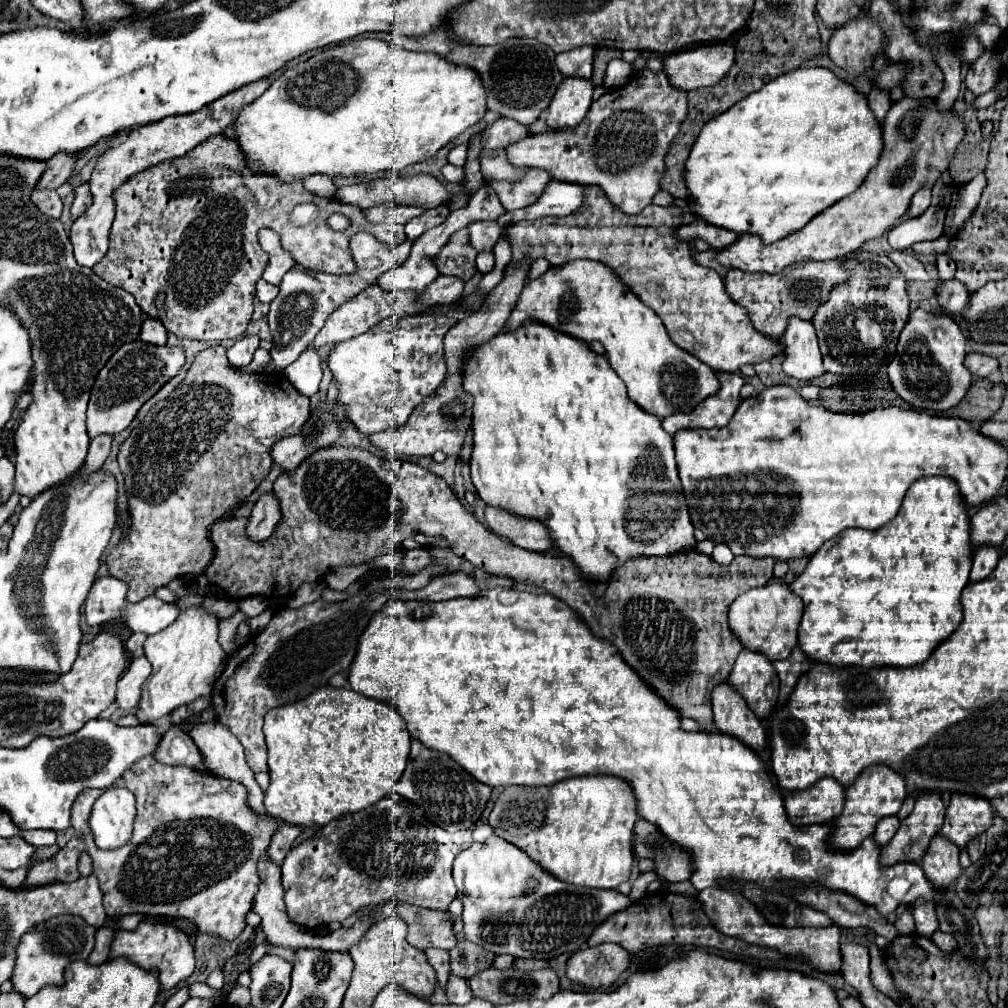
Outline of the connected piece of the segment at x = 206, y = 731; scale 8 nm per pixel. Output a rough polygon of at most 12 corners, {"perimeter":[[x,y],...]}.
{"perimeter":[[194,724],[190,736],[218,776],[248,788],[264,814],[264,792],[244,748],[224,724]]}

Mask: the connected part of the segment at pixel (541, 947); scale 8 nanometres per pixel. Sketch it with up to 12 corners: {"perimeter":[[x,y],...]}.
{"perimeter":[[490,836],[454,860],[466,940],[574,954],[634,900]]}

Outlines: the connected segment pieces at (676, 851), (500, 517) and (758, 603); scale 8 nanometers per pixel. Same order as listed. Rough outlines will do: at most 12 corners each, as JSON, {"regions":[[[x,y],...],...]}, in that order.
{"regions":[[[638,820],[634,852],[652,858],[668,882],[690,878],[690,856],[656,836]],[[486,506],[488,528],[526,550],[554,540],[542,520]],[[776,578],[732,602],[746,648],[786,660],[804,604]]]}

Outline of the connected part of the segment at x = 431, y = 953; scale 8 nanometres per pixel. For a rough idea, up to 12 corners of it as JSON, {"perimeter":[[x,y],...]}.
{"perimeter":[[428,948],[428,964],[436,970],[438,986],[450,976],[448,952]]}

